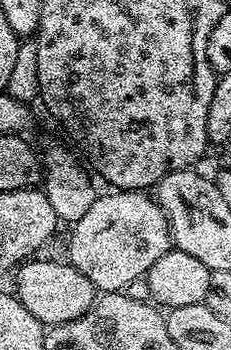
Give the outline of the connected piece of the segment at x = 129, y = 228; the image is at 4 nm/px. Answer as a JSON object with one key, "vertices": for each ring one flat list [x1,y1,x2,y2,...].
{"vertices":[[111,190,108,193,108,196,96,195,93,206,73,224,66,256,69,263,81,270,81,274,85,274,85,278,89,278,100,293,121,292,134,279,144,279,153,262,157,262,161,254,171,251,173,247,171,230,167,226,165,214,158,202,146,191]]}

